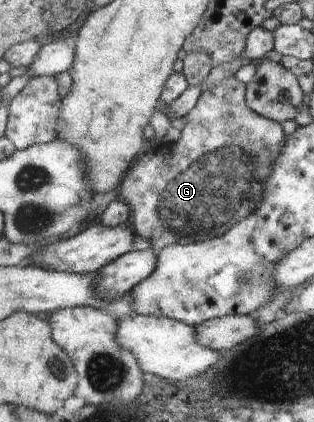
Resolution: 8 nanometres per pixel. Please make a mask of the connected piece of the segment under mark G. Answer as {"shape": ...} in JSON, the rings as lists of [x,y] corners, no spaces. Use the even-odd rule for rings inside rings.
{"shape":[[[235,77],[218,84],[209,84],[197,105],[185,117],[178,142],[147,147],[141,160],[132,167],[121,184],[125,203],[133,210],[131,228],[143,239],[152,240],[156,254],[169,245],[186,245],[225,234],[239,220],[247,218],[261,201],[265,182],[273,172],[273,162],[284,146],[284,131],[280,123],[255,114],[246,104],[246,84]]]}

